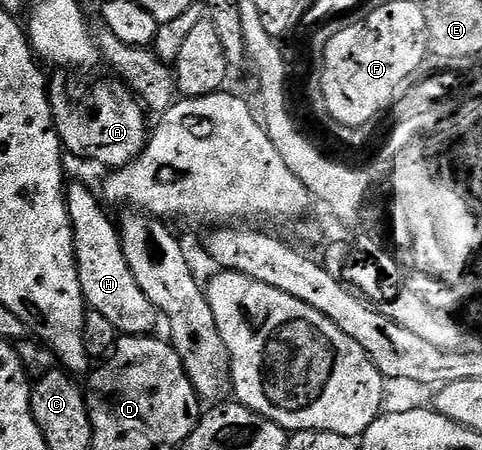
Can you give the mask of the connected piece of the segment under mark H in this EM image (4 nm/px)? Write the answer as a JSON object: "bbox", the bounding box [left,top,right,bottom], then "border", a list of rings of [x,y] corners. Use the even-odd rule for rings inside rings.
{"bbox":[64,181,158,335],"border":[[[69,181],[64,199],[72,225],[78,280],[82,284],[85,303],[108,319],[117,335],[151,335],[156,322],[158,326],[156,309],[150,304],[146,292],[138,288],[138,280],[134,280],[134,272],[130,272],[130,264],[126,264],[117,223],[114,218],[112,222],[111,216],[104,211],[106,206],[101,195],[97,191],[95,194],[84,182]]]}

